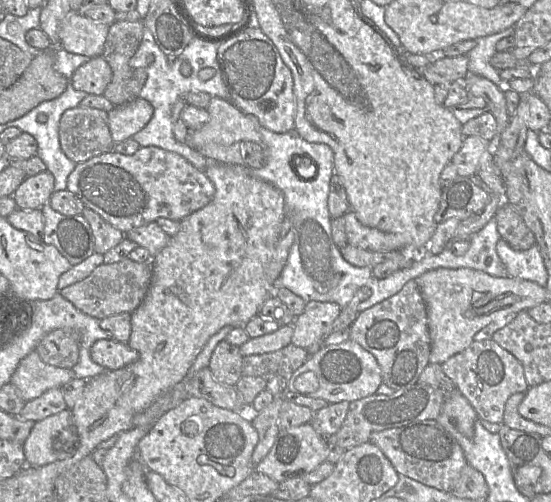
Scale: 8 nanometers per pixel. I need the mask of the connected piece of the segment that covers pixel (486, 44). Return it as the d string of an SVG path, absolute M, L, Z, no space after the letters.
M514 26L476 39L474 48L467 53L469 59L468 72L483 76L498 86L503 87L503 81L499 75L499 71L491 65L490 59L497 52L497 42L511 35L514 35Z

